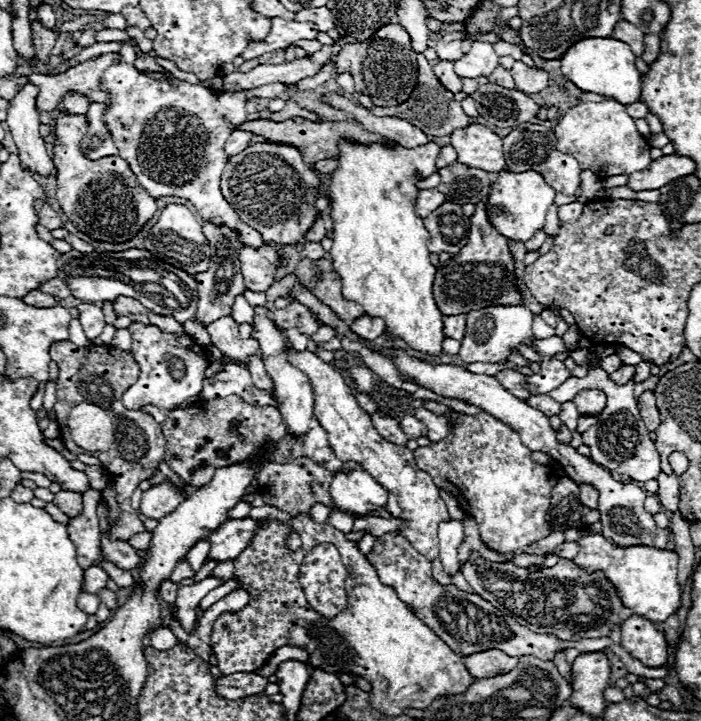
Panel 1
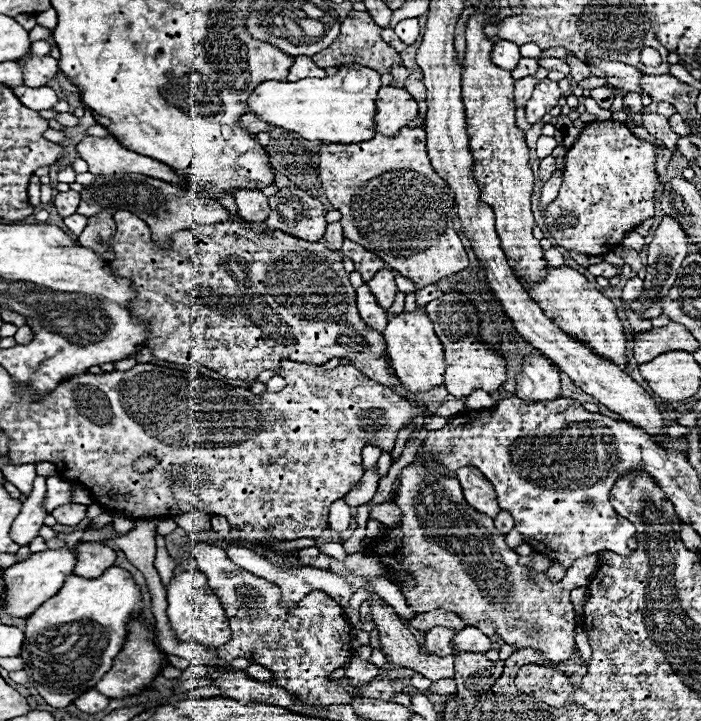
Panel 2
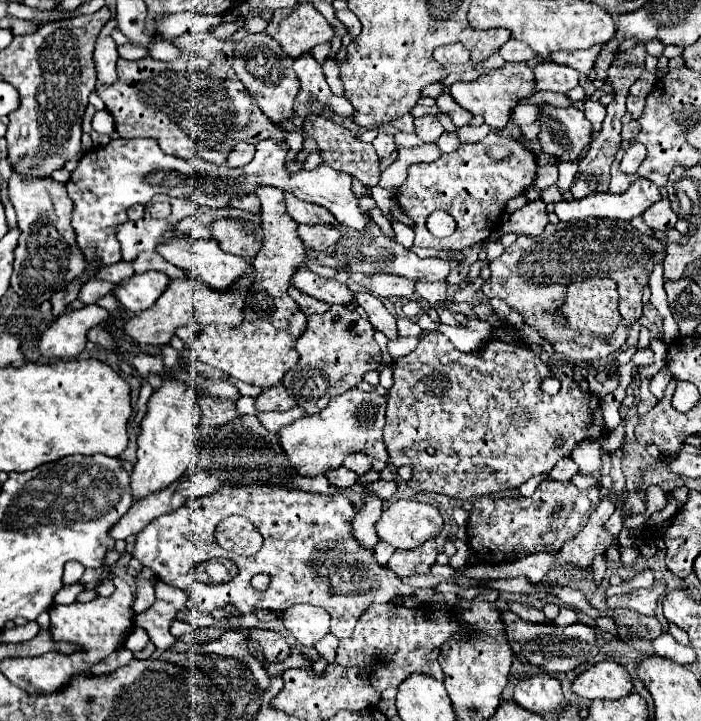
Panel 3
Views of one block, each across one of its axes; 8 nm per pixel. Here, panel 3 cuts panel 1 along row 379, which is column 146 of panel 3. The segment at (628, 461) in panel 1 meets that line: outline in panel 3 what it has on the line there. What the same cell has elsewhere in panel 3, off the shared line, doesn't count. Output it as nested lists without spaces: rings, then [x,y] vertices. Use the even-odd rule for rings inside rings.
[[[142,568],[140,574],[136,576],[136,580],[138,580],[138,596],[136,596],[136,602],[133,602],[134,606],[132,606],[136,614],[150,608],[154,604],[154,600],[156,600],[152,578],[154,578],[154,574],[150,570],[146,570],[146,568]],[[134,628],[134,630],[130,632],[130,636],[126,638],[126,648],[132,650],[132,652],[140,652],[140,650],[144,650],[144,648],[148,646],[148,642],[150,642],[150,638],[148,638],[146,630]]]

